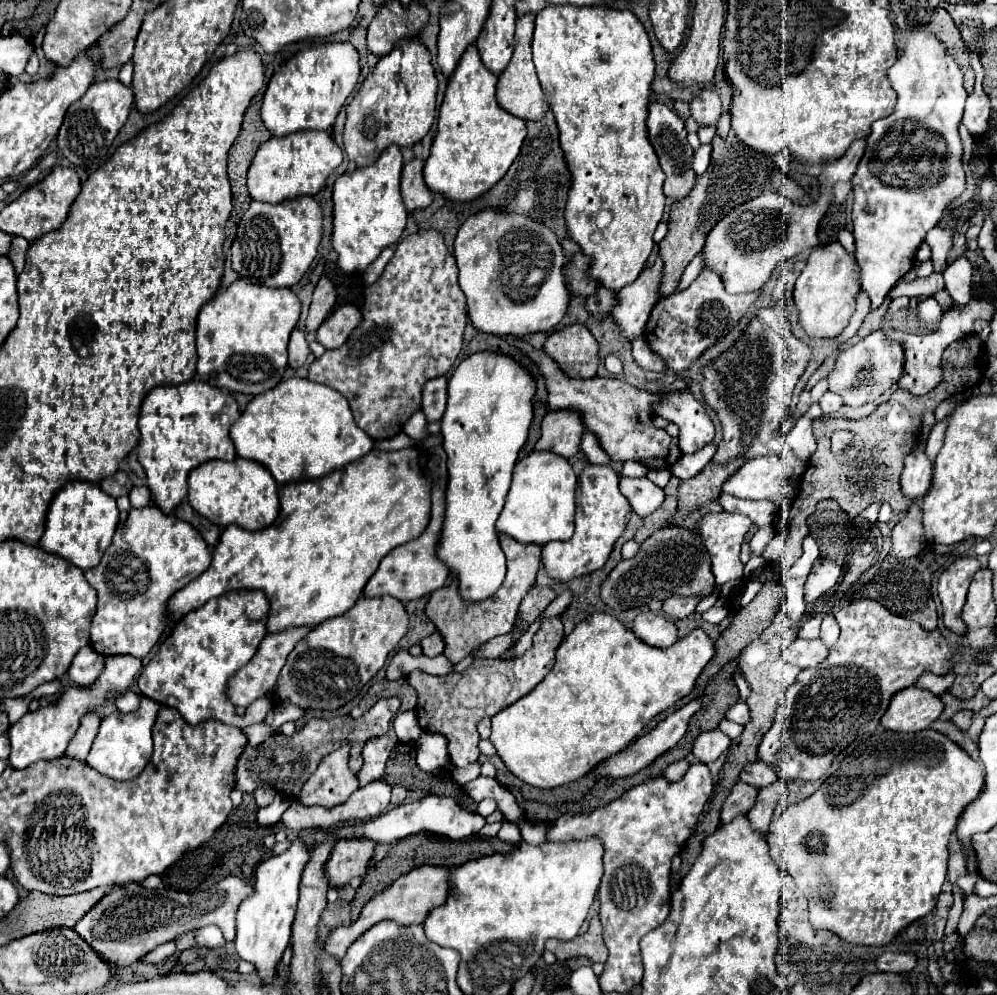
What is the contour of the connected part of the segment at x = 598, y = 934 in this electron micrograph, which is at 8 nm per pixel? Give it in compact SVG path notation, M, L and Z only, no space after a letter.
M598 917L590 919L590 927L584 935L574 937L572 941L548 939L546 949L554 955L588 955L594 963L600 963L600 957L606 957L606 945L602 941L602 925Z

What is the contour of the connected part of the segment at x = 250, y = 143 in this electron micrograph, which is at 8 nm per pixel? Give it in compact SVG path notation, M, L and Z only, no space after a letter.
M242 129L238 139L234 141L230 155L228 155L228 177L232 183L234 203L240 207L246 207L250 203L250 195L246 191L246 171L258 151L260 143L266 143L270 139L270 133L266 129Z

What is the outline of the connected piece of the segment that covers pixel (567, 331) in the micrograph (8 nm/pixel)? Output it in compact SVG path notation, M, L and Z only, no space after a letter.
M568 325L550 333L544 351L568 377L588 379L598 371L598 343L586 325Z

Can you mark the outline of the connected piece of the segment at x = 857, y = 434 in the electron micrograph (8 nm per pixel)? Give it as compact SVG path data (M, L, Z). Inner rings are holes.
M968 365L968 367L960 367L960 377L944 377L944 381L936 389L932 389L930 393L922 397L910 395L904 389L894 391L894 395L866 419L860 419L860 421L814 419L814 437L818 441L818 451L810 457L810 465L800 481L800 491L808 483L810 483L810 491L798 493L794 503L788 509L780 509L776 527L782 531L796 529L800 531L800 535L806 535L808 517L816 511L816 505L824 499L834 499L840 505L840 509L848 515L850 521L854 519L854 515L864 511L870 503L880 503L880 505L888 503L894 515L898 515L900 511L908 511L914 499L902 493L900 473L904 469L904 457L910 453L910 449L918 441L924 411L938 407L928 403L940 403L954 393L972 389L978 381L980 381L980 367ZM840 429L850 431L854 435L854 447L850 451L844 451L842 455L834 455L830 449L830 437L834 431L840 431Z

